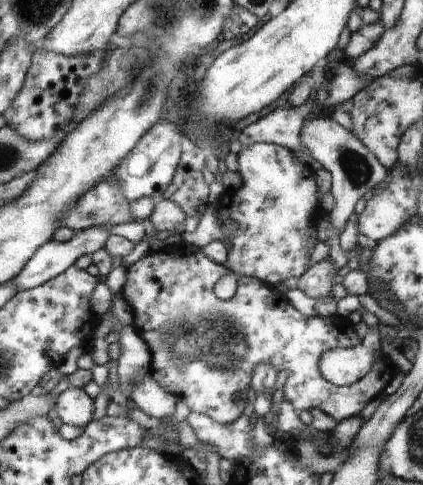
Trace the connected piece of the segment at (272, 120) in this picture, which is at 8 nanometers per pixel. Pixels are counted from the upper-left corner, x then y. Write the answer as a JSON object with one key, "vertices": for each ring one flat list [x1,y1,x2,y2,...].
{"vertices":[[310,99,300,107,276,109,258,122,246,126,238,138,240,147,253,143,273,143,294,152,301,142,301,129,305,116,317,109]]}

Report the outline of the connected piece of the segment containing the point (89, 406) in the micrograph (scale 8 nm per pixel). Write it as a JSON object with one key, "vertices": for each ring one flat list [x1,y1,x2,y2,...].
{"vertices":[[70,387,62,392,53,415,60,418,67,426,80,429,93,420,95,400,83,389]]}

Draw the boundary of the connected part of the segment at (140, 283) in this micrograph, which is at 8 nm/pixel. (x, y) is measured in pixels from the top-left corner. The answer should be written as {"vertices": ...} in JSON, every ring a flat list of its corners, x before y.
{"vertices":[[182,241,165,246,146,254,126,272,127,280,121,292,134,313,132,326,151,353,150,374,163,390,186,399,192,413,203,413,218,423,233,424,244,413,253,369,262,361,270,361,279,373,288,371,287,382,282,387,284,400,292,404,296,413,318,408,338,423,363,412,371,401,382,394,397,372,397,366,380,352,371,370,359,382,348,387,336,387,327,382,318,367,322,353,336,347,361,344,350,318,301,314,287,300,285,293,245,275,237,278,237,292,232,299,219,300,214,291,215,285,224,276,230,275,230,270,226,264,211,262,196,246]]}

